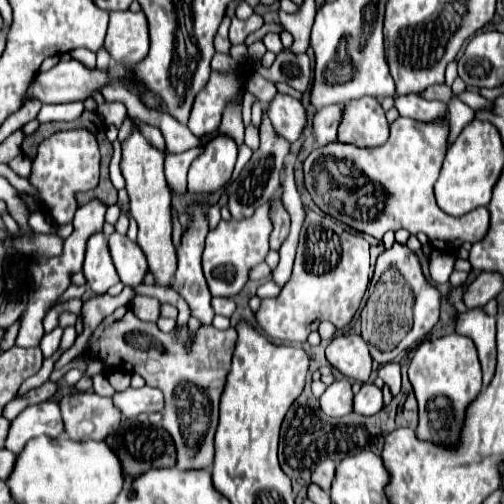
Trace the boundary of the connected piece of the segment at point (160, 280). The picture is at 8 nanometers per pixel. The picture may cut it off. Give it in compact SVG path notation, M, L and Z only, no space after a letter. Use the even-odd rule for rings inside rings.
M133 133L125 143L123 143L123 161L121 161L121 171L127 181L127 193L131 199L131 217L135 217L139 225L139 235L137 243L143 249L149 269L155 273L157 285L171 287L173 279L173 267L175 267L175 245L171 243L171 191L165 181L163 173L163 151L149 147L141 135Z

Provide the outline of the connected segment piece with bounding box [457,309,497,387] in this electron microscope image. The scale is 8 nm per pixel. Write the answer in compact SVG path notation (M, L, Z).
M469 309L457 315L457 333L473 339L483 369L483 387L487 387L497 363L496 318L485 315L481 309Z

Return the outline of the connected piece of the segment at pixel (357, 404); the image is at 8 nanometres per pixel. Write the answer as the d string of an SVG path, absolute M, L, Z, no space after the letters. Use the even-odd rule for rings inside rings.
M363 383L359 393L353 397L353 413L359 415L375 415L381 411L381 389L373 383Z

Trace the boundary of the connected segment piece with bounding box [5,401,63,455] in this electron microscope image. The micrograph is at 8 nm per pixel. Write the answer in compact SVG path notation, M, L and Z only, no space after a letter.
M55 401L29 405L11 421L5 439L5 449L17 455L17 451L21 451L21 447L25 447L29 439L39 435L59 437L61 433L63 433L61 415Z

